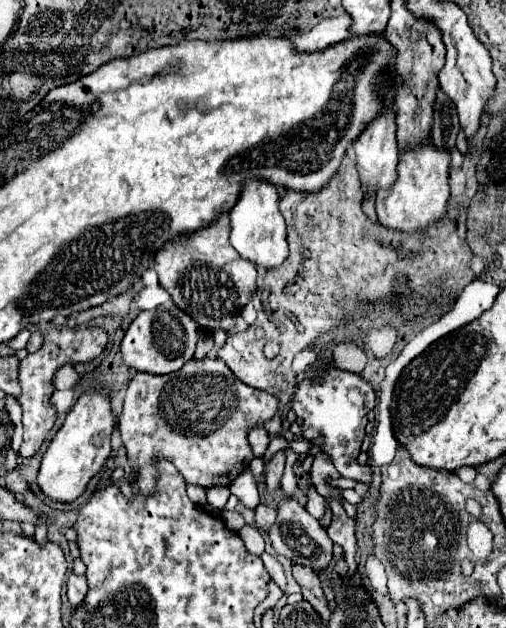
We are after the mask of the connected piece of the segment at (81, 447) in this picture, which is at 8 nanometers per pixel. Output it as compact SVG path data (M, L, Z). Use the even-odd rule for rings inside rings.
M106 389L86 391L68 413L64 425L54 435L48 451L42 457L38 471L38 487L56 503L76 501L88 487L90 479L100 471L110 455L110 435L114 431L112 405Z

